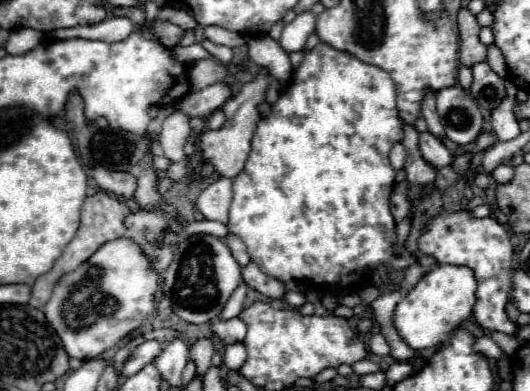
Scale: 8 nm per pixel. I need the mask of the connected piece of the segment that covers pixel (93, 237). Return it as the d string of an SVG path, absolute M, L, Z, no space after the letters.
M97 192L93 196L89 196L83 204L83 210L81 210L81 226L75 234L75 238L65 246L63 254L57 258L55 266L51 272L47 272L45 276L41 276L41 280L37 280L37 284L33 286L33 294L31 294L31 300L29 300L29 306L31 308L43 308L45 302L49 300L51 296L51 290L53 290L53 282L57 282L65 272L69 272L71 268L69 266L79 266L83 264L89 256L93 256L105 242L111 242L111 240L117 240L117 238L123 238L127 234L125 226L123 226L123 218L129 214L129 208L123 206L123 202L119 202L117 198L109 196L107 192Z

